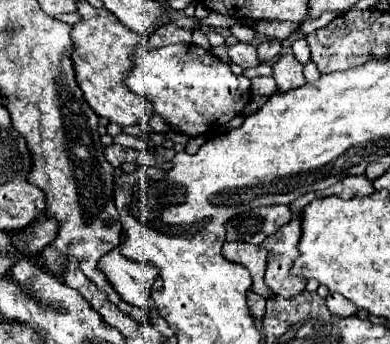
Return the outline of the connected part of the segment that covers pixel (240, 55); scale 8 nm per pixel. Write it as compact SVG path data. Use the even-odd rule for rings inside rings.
M237 42L233 46L227 48L227 54L231 58L233 64L241 66L241 68L255 68L259 66L259 58L257 58L257 52L255 52L255 46L253 44L243 44L243 42Z

